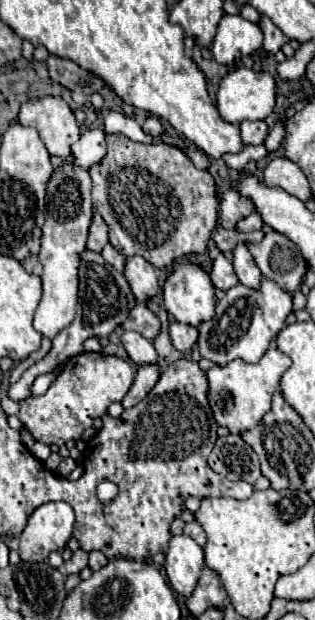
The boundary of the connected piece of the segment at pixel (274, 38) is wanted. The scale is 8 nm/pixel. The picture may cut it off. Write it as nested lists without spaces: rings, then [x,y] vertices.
[[[262,16],[262,20],[260,20],[260,28],[264,32],[264,46],[262,48],[268,54],[276,54],[286,42],[290,42],[290,38],[284,36],[282,30],[278,30],[278,26],[270,18],[266,18],[266,16]]]

